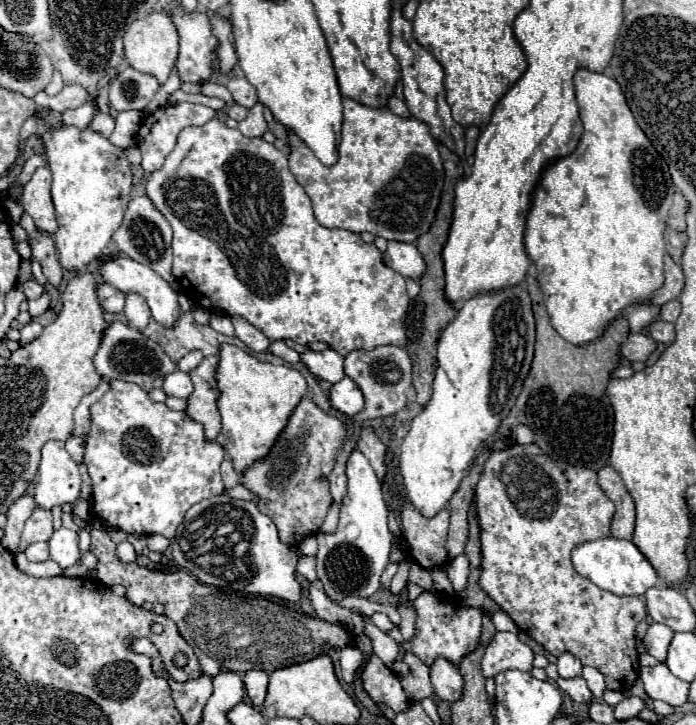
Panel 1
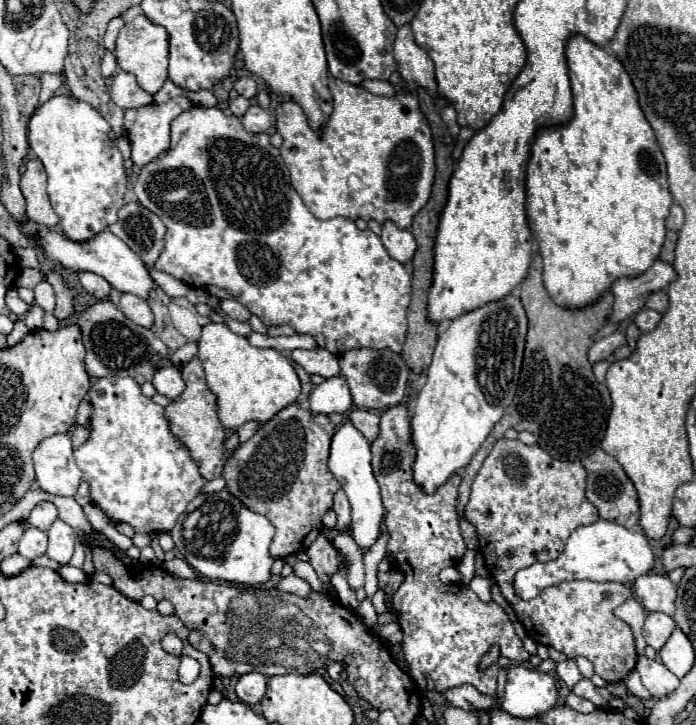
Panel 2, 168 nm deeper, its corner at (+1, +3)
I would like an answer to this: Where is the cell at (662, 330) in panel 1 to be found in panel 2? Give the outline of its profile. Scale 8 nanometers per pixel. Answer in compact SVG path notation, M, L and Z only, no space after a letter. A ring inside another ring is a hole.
M642 309L640 313L636 313L636 317L634 317L634 323L636 323L636 327L640 329L640 331L652 331L656 325L658 325L658 321L660 321L660 313L658 311L652 311L652 309Z

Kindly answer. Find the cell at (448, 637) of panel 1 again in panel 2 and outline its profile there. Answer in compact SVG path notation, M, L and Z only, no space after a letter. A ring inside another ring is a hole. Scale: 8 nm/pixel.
M398 403L384 409L380 417L380 433L376 441L372 441L372 469L386 509L386 557L392 557L392 565L396 567L408 563L408 567L398 567L404 573L404 583L392 595L392 607L402 625L402 647L404 657L410 663L410 675L418 685L420 679L424 681L424 675L428 675L440 693L452 687L474 685L480 693L494 695L498 665L490 665L488 669L478 667L490 647L498 645L500 655L512 661L530 659L530 653L522 647L512 621L500 605L480 601L470 587L448 587L438 579L442 568L458 564L466 553L456 511L460 475L452 475L440 489L436 489L436 493L424 493L412 477L414 459L416 449L412 445L408 405Z

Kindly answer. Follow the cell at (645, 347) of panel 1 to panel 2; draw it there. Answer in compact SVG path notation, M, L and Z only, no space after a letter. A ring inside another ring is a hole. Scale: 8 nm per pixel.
M616 331L616 333L612 333L612 335L608 335L608 337L604 337L604 339L600 339L600 341L596 341L596 343L590 345L590 349L588 349L588 361L590 363L606 361L614 353L614 349L622 347L624 343L626 343L624 333Z

